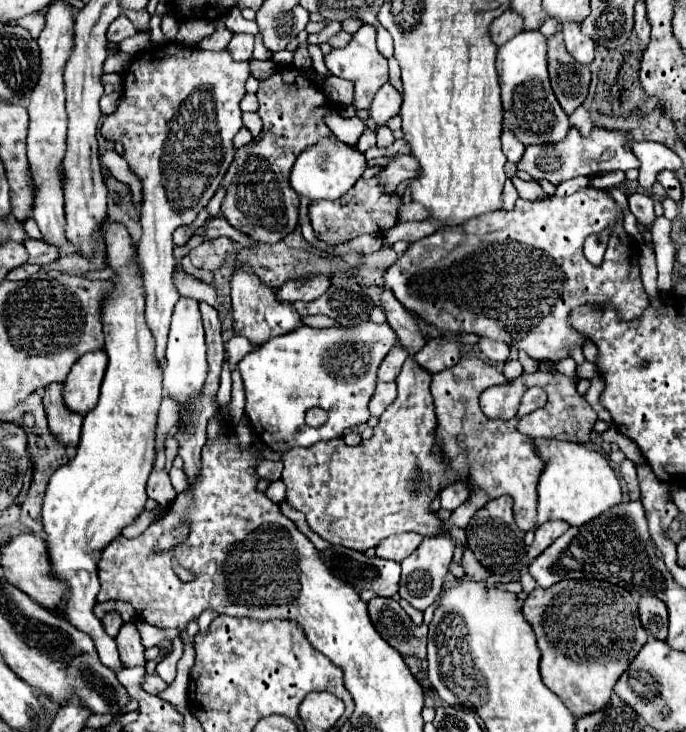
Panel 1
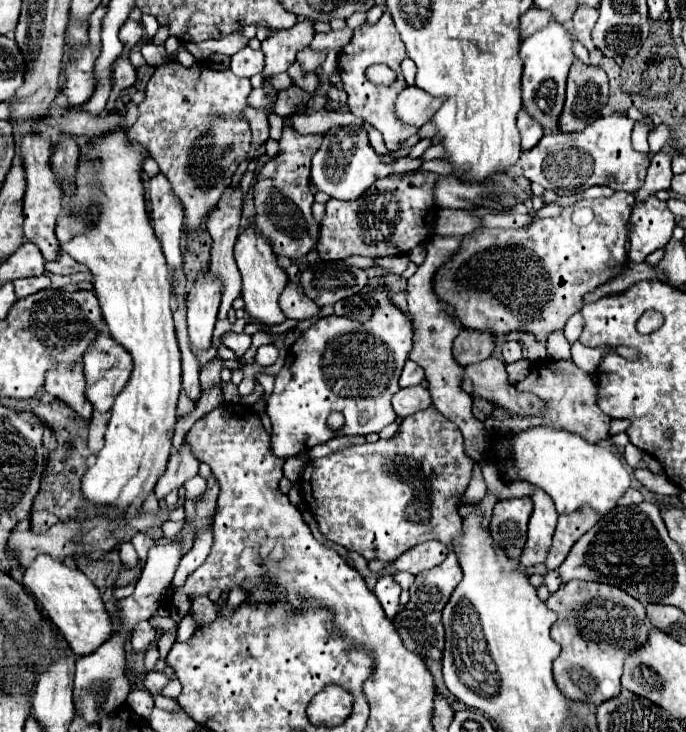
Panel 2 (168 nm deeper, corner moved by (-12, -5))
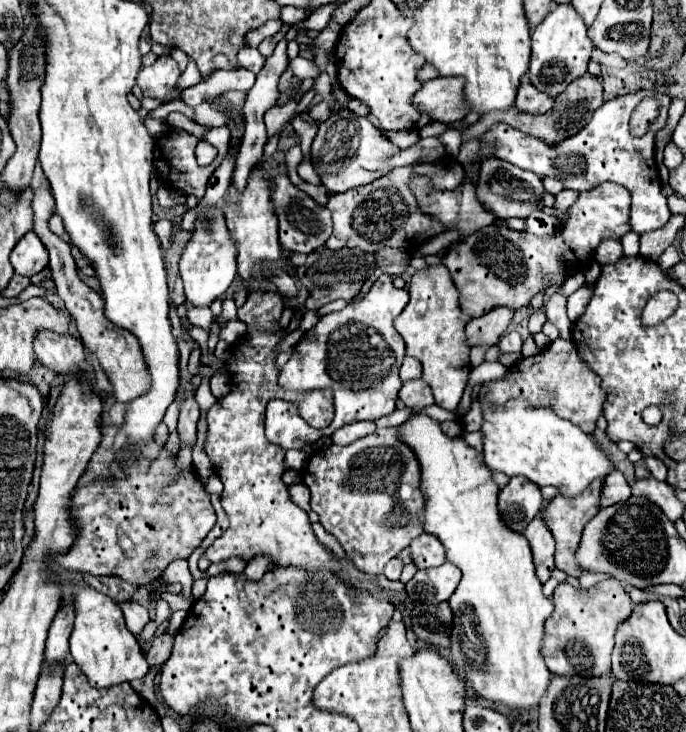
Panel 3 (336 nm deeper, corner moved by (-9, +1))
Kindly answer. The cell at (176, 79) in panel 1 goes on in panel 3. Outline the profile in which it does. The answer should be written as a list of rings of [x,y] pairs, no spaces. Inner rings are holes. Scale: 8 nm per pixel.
[[[163,56],[153,66],[141,68],[137,76],[137,86],[141,88],[145,98],[157,98],[157,100],[169,102],[175,92],[175,84],[179,76],[181,76],[181,70],[177,62],[171,56]]]

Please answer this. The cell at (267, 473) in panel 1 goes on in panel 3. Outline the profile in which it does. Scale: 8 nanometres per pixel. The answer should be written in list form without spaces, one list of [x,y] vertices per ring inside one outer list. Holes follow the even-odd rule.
[[[287,450],[287,456],[285,456],[285,464],[287,468],[293,468],[293,470],[303,470],[305,464],[307,464],[307,452],[305,450]]]

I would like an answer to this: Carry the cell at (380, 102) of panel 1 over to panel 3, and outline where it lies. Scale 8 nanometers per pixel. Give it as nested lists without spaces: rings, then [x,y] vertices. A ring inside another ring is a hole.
[[[435,78],[423,82],[423,88],[413,96],[413,104],[419,112],[429,114],[433,120],[451,124],[467,116],[469,110],[461,106],[461,90],[465,82],[461,78]]]

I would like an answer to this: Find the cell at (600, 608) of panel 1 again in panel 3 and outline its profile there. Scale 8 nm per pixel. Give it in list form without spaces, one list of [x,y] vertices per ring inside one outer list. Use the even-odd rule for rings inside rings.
[[[615,578],[601,580],[589,590],[577,590],[569,582],[563,582],[553,592],[555,610],[545,622],[545,636],[541,652],[551,674],[559,676],[601,676],[611,672],[611,650],[613,636],[625,618],[633,610],[629,594],[623,590],[623,584]]]

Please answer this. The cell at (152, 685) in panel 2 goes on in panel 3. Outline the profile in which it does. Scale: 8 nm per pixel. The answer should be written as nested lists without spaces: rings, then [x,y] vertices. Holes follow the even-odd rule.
[[[75,586],[75,628],[71,634],[71,656],[73,662],[85,672],[93,688],[109,688],[113,684],[141,678],[149,672],[147,660],[141,654],[137,638],[125,628],[121,608],[105,594],[91,586]]]

